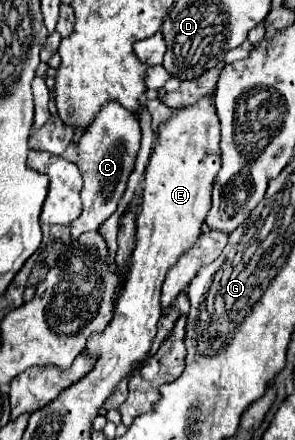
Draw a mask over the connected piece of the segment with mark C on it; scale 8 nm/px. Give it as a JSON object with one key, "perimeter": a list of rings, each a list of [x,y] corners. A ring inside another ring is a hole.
{"perimeter":[[[107,103],[105,109],[97,113],[97,119],[83,131],[77,141],[77,167],[83,177],[83,211],[71,223],[71,235],[77,239],[81,233],[97,231],[117,209],[119,199],[127,189],[127,179],[135,169],[135,157],[139,153],[141,127],[137,115],[125,111],[119,103]]]}

